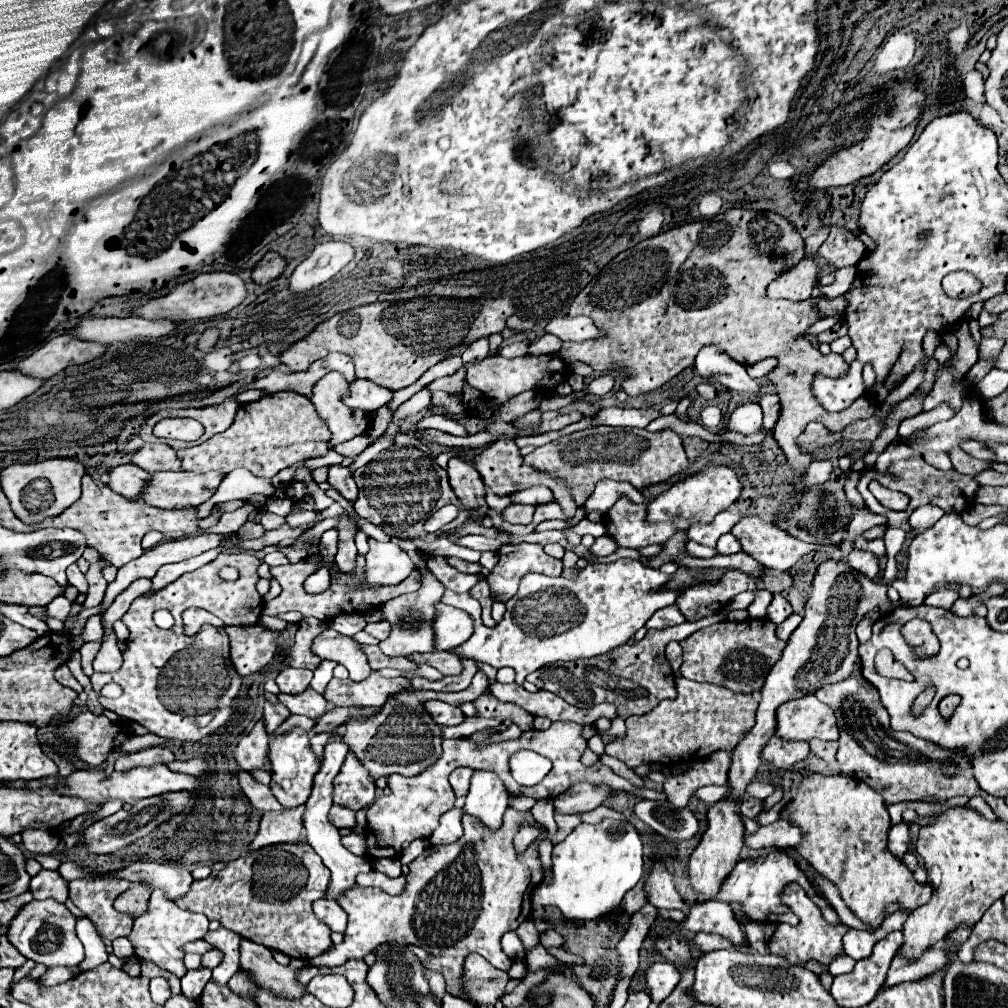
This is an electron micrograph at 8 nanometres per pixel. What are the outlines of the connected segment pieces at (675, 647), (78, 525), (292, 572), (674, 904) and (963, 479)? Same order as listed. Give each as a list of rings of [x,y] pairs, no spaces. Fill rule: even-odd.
[[[669,642],[669,644],[667,644],[667,650],[665,650],[665,656],[667,656],[673,672],[679,670],[679,666],[681,666],[681,650],[679,650],[679,648],[681,648],[681,646],[679,646],[677,642]]]
[[[85,473],[83,476],[83,494],[81,498],[67,508],[61,516],[57,518],[47,518],[43,522],[37,524],[23,524],[19,522],[15,516],[5,518],[5,526],[11,530],[33,530],[33,528],[47,528],[47,526],[55,526],[55,528],[73,528],[85,534],[85,544],[89,548],[95,548],[99,552],[101,558],[105,558],[109,564],[121,568],[125,564],[129,564],[131,560],[137,560],[141,556],[141,540],[147,532],[157,530],[163,534],[163,540],[177,540],[183,536],[191,536],[197,532],[197,524],[199,520],[195,520],[197,508],[191,510],[161,510],[149,504],[135,504],[125,500],[123,496],[109,492],[109,490],[95,490],[95,482],[93,478]]]
[[[358,555],[356,558],[356,571],[351,578],[346,578],[343,573],[338,578],[331,576],[331,584],[325,592],[319,592],[319,594],[309,594],[305,588],[303,588],[303,582],[309,574],[317,572],[321,566],[315,562],[315,558],[307,558],[303,562],[297,562],[297,564],[287,564],[287,566],[277,566],[277,568],[271,568],[273,576],[279,580],[281,584],[281,594],[273,600],[273,602],[267,602],[263,606],[263,614],[283,614],[283,612],[299,612],[301,616],[313,616],[317,620],[333,620],[335,616],[339,614],[365,614],[365,612],[371,612],[371,610],[377,610],[381,608],[387,600],[393,600],[403,594],[411,594],[419,588],[421,584],[421,574],[415,570],[411,576],[405,579],[403,584],[397,586],[385,586],[379,588],[367,588],[365,587],[365,556]]]
[[[653,862],[653,872],[647,880],[647,896],[655,908],[677,908],[685,914],[689,912],[689,906],[685,906],[685,902],[679,898],[673,886],[673,874],[663,862]]]
[[[891,444],[883,454],[885,454],[887,458],[895,458],[893,468],[891,468],[891,470],[883,470],[883,466],[875,464],[875,468],[877,468],[875,472],[865,472],[865,474],[859,478],[857,490],[859,490],[859,494],[863,496],[865,506],[867,506],[873,514],[883,514],[883,516],[889,518],[889,526],[903,528],[903,530],[911,530],[911,526],[909,526],[909,516],[911,516],[911,512],[913,512],[917,506],[923,506],[923,504],[937,504],[937,506],[943,508],[945,512],[957,512],[957,514],[963,512],[967,506],[973,504],[973,500],[975,500],[973,496],[975,496],[975,490],[977,490],[979,486],[977,486],[977,482],[975,482],[971,476],[963,476],[963,474],[959,474],[957,470],[941,472],[941,470],[929,466],[925,460],[911,458],[911,452],[909,452],[907,446],[899,446],[899,448],[895,448],[895,446]],[[883,472],[895,472],[897,478],[889,478],[889,476],[883,474]],[[871,480],[877,480],[877,482],[879,482],[881,486],[885,486],[885,488],[899,490],[899,492],[907,494],[907,496],[911,498],[907,510],[895,512],[895,510],[889,510],[889,508],[885,508],[885,506],[881,506],[881,502],[875,502],[873,494],[871,494],[869,488],[867,488]]]

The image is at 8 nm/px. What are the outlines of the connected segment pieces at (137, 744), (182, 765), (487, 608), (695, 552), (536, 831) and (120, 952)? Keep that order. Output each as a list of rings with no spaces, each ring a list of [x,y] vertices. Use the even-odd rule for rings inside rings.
[[[155,734],[133,736],[133,738],[125,740],[123,746],[121,746],[117,752],[119,752],[119,754],[131,754],[131,752],[139,752],[139,750],[145,750],[145,748],[151,748],[151,746],[159,746],[159,744],[165,744],[165,738],[155,736]]]
[[[193,758],[193,760],[186,760],[185,762],[174,760],[166,764],[166,766],[175,772],[197,775],[201,774],[201,772],[207,768],[207,760],[205,760],[205,758]]]
[[[479,580],[471,590],[469,590],[469,594],[481,604],[481,608],[483,608],[483,624],[485,626],[495,626],[495,620],[491,618],[491,598],[489,598],[489,586],[487,586],[487,582],[485,580]]]
[[[689,541],[686,548],[689,554],[698,558],[711,558],[717,555],[715,548],[711,548],[693,541]]]
[[[535,820],[533,824],[531,824],[531,822],[519,824],[519,830],[517,830],[517,834],[515,834],[513,844],[515,844],[515,850],[517,850],[519,854],[523,854],[523,852],[525,852],[533,842],[537,842],[537,840],[547,840],[547,828]]]
[[[117,938],[117,940],[113,940],[113,954],[117,958],[131,958],[133,956],[133,946],[131,946],[129,938]]]

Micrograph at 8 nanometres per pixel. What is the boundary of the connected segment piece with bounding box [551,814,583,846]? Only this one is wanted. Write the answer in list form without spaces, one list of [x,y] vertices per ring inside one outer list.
[[[559,814],[559,816],[555,816],[555,822],[557,822],[557,834],[553,836],[553,846],[555,844],[559,844],[561,840],[565,840],[573,830],[575,830],[575,826],[579,826],[583,820],[579,818],[579,816],[565,816],[565,814]]]

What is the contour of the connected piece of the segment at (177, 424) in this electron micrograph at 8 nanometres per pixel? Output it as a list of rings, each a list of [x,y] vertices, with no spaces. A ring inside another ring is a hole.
[[[165,418],[156,424],[157,438],[171,438],[183,442],[195,442],[203,434],[203,426],[191,418]]]

